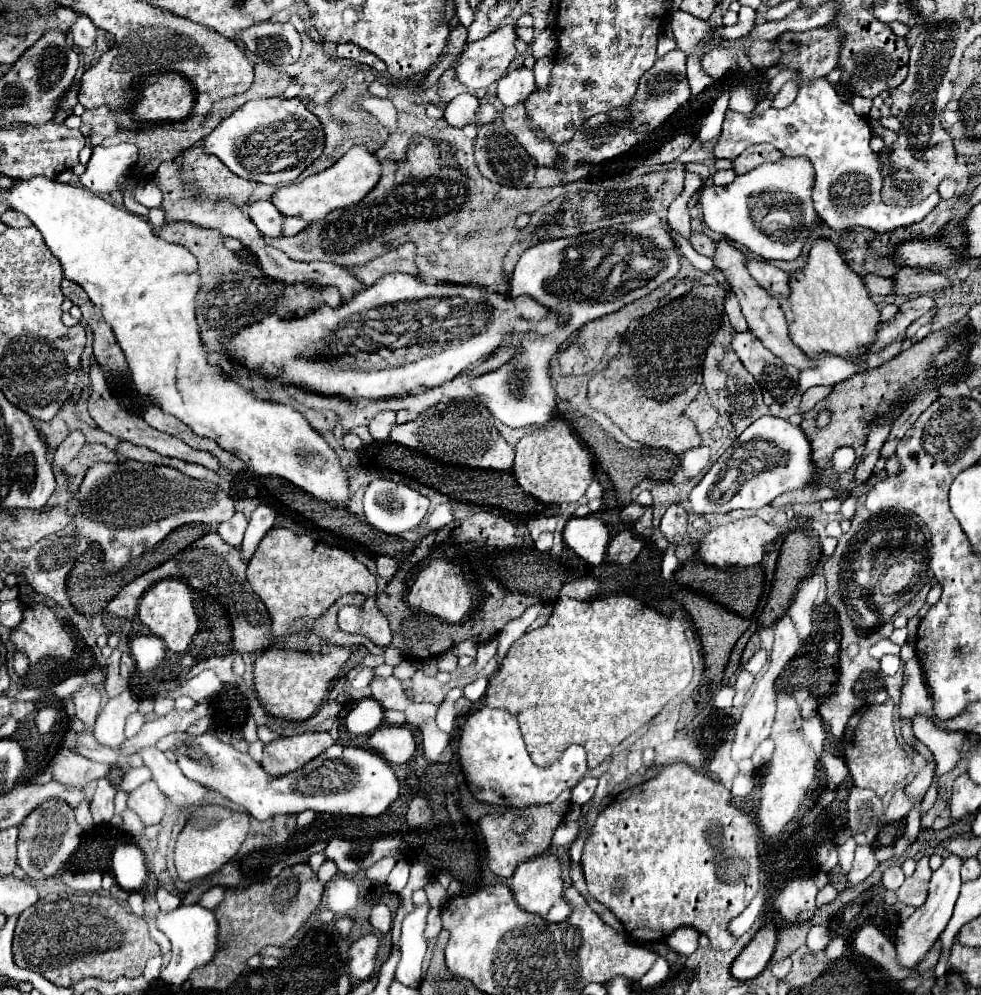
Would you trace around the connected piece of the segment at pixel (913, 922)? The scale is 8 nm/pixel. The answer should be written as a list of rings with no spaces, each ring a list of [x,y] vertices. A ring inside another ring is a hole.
[[[950,854],[948,858],[944,858],[942,866],[932,872],[932,878],[930,878],[930,886],[928,886],[928,898],[926,902],[906,920],[902,920],[896,936],[898,936],[898,942],[896,942],[896,948],[898,948],[898,960],[904,968],[910,968],[910,966],[916,966],[924,954],[934,946],[934,942],[938,940],[938,936],[944,932],[948,920],[952,918],[952,910],[954,910],[954,904],[956,904],[956,898],[958,898],[958,892],[960,892],[960,858]]]

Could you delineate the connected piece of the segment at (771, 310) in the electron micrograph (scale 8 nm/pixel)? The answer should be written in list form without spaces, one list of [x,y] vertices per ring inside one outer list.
[[[720,240],[716,242],[716,256],[714,256],[714,264],[718,268],[722,268],[726,272],[726,280],[730,282],[732,290],[736,292],[740,304],[742,304],[742,314],[748,322],[748,328],[752,334],[756,334],[760,338],[760,342],[772,352],[776,354],[778,358],[782,358],[786,364],[792,364],[794,368],[802,370],[802,368],[808,368],[812,366],[810,358],[806,354],[802,354],[802,350],[798,350],[798,346],[794,346],[794,342],[790,340],[790,334],[788,334],[788,322],[778,306],[778,300],[772,298],[758,282],[754,282],[754,278],[750,276],[750,272],[746,270],[746,264],[744,264],[744,256],[738,248],[734,248],[732,244],[728,244],[728,240]]]

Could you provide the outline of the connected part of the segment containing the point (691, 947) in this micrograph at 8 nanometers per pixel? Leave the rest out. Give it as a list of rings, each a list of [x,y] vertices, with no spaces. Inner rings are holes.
[[[678,928],[676,934],[670,934],[670,936],[666,938],[666,944],[668,944],[672,950],[688,956],[688,954],[692,954],[692,952],[698,948],[698,936],[700,936],[700,934],[694,932],[692,928]]]

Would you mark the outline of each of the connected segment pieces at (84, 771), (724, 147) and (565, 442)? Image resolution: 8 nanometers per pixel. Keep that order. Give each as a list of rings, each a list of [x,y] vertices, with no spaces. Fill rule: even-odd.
[[[62,748],[54,758],[52,758],[52,772],[54,780],[62,784],[72,784],[76,788],[84,788],[90,780],[106,776],[110,770],[108,764],[100,764],[94,760],[88,760],[86,756],[72,752],[68,748]]]
[[[816,78],[800,86],[796,102],[788,108],[768,108],[762,114],[740,114],[726,110],[720,140],[714,144],[716,158],[734,160],[748,146],[772,144],[784,156],[804,156],[814,168],[812,202],[818,216],[834,230],[846,230],[850,226],[864,226],[876,232],[890,232],[900,226],[910,226],[924,220],[942,200],[940,192],[932,192],[928,198],[910,207],[888,206],[880,200],[880,166],[878,154],[870,150],[870,126],[864,118],[856,116],[852,104],[844,100],[826,78]],[[788,128],[796,128],[796,134],[788,134]]]
[[[566,422],[554,428],[538,428],[516,444],[512,472],[520,488],[540,502],[578,502],[590,482],[594,481],[594,466],[590,451],[572,434]]]

